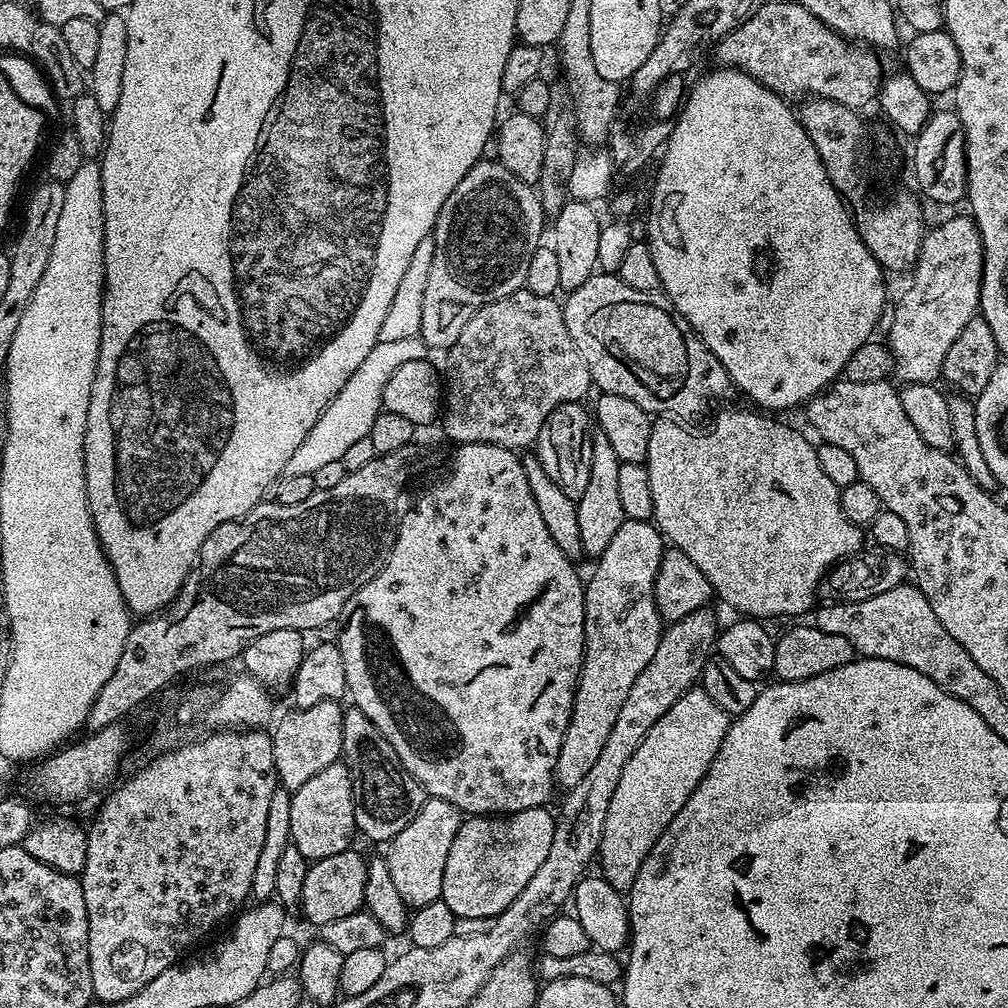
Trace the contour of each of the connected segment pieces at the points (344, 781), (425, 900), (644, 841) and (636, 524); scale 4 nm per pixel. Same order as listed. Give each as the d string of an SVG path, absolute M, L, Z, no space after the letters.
M337 762L326 766L326 770L314 774L314 778L295 788L291 795L291 844L302 850L309 862L330 858L330 854L342 854L353 847L352 839L357 839L358 833L354 818L352 772L347 764Z
M425 799L422 810L387 845L386 859L390 870L390 879L398 889L402 902L409 909L430 906L430 902L440 899L442 894L442 874L446 874L446 858L450 854L450 842L458 834L462 823L462 813L445 800Z
M693 686L689 692L682 694L682 698L678 698L678 702L674 702L674 706L670 706L670 710L666 710L666 714L662 714L662 718L658 718L654 726L650 726L650 734L646 734L638 750L630 754L630 762L626 762L622 778L618 778L618 790L614 790L614 798L610 798L610 810L606 810L606 826L602 830L598 853L599 871L604 880L614 886L614 890L626 894L632 889L646 854L650 854L654 842L658 842L666 826L674 822L678 810L686 806L690 794L698 782L702 782L706 770L714 762L718 746L722 746L722 738L726 738L728 733L729 723L730 717L722 710L722 706L715 704L703 688Z
M629 520L618 526L610 546L595 561L592 577L584 585L584 661L576 683L572 717L562 738L562 750L556 763L556 782L561 789L578 786L593 768L606 743L618 710L630 694L638 674L646 670L662 631L660 611L654 602L656 579L664 557L666 541L655 523Z

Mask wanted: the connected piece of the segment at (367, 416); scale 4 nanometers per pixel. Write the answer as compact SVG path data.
M419 336L402 338L395 342L377 340L374 350L366 354L362 366L358 366L358 370L350 374L346 386L338 390L338 394L328 403L326 410L322 410L318 422L310 426L310 434L302 438L302 446L298 446L290 462L286 462L284 475L313 476L320 467L326 466L329 462L338 462L352 443L359 442L361 438L366 438L370 434L370 426L374 426L374 418L378 418L378 414L383 409L382 390L386 390L386 382L390 382L390 374L394 374L394 370L398 370L398 366L403 366L405 362L427 360L429 356L430 349Z

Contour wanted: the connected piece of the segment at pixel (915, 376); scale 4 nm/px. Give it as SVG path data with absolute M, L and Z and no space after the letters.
M969 215L954 216L925 231L922 246L910 277L912 282L901 296L892 316L890 332L886 337L892 351L895 377L904 384L932 384L943 373L946 353L961 334L967 322L977 315L980 305L982 246L980 231Z

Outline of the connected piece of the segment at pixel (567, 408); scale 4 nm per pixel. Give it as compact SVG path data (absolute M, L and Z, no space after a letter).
M566 403L556 407L546 418L542 430L534 443L534 452L542 462L542 468L566 496L577 501L586 490L590 480L590 461L593 453L592 434L594 431L591 415L582 408L581 403Z

